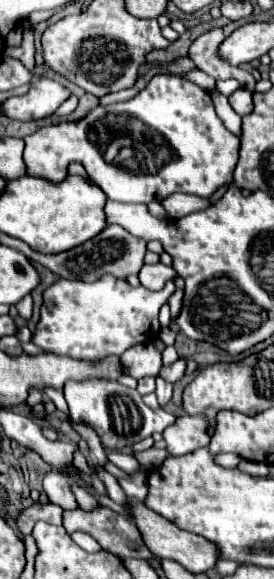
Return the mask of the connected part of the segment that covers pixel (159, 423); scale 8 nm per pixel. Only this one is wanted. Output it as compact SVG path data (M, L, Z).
M68 381L64 397L68 401L70 419L90 425L106 449L132 447L136 441L142 441L152 433L163 433L166 427L176 423L176 417L166 409L150 409L144 405L138 391L122 387L118 381Z

